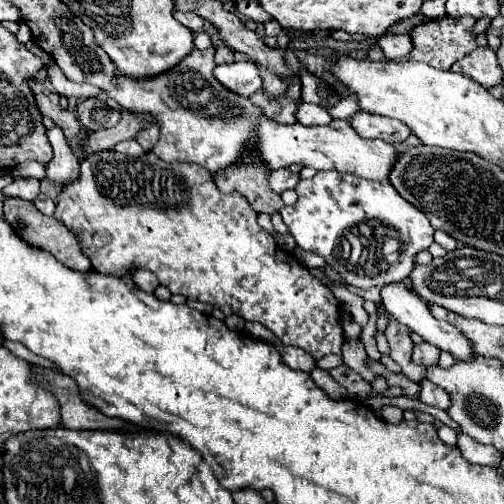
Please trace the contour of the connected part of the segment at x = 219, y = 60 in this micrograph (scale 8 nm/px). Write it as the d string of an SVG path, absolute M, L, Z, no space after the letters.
M220 45L216 47L216 57L214 57L216 65L224 65L224 63L232 63L234 61L234 51L226 45Z

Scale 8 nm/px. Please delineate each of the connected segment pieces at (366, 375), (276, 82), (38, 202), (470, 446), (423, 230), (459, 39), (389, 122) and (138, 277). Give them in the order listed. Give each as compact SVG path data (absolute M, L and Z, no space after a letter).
M346 341L344 347L342 347L342 357L344 357L344 363L346 363L348 367L356 369L356 373L358 373L364 381L368 381L368 383L374 381L374 373L366 367L368 355L366 355L366 351L364 351L362 341Z
M260 69L260 75L262 75L264 89L268 91L270 97L280 97L280 95L286 91L286 83L284 83L280 77L272 75L272 73L266 71L266 69Z
M40 193L40 195L34 199L34 205L36 205L36 209L38 209L40 213L44 213L44 215L54 215L56 203L54 203L50 197L46 197L44 193Z
M464 433L458 435L458 449L474 465L478 463L478 465L486 465L486 467L492 467L492 469L498 469L500 467L502 455L500 455L500 451L496 447L482 445L482 443L474 441L472 437L468 437Z
M320 171L312 179L302 179L296 193L296 205L280 209L296 245L322 255L356 289L404 281L414 267L416 253L434 243L434 227L390 183L368 181L338 171Z
M440 17L440 19L432 19L426 23L416 25L410 31L410 39L414 43L410 55L406 57L406 61L424 61L436 69L450 69L458 59L462 59L464 55L472 53L478 45L476 45L476 33L474 33L474 19L472 17Z
M366 111L356 113L350 123L364 139L384 139L388 143L400 145L412 135L412 131L408 131L408 127L404 127L404 123L398 119L384 119L380 115L368 115Z
M136 271L132 277L134 285L146 293L152 293L158 287L158 279L154 275L150 275L150 271Z

